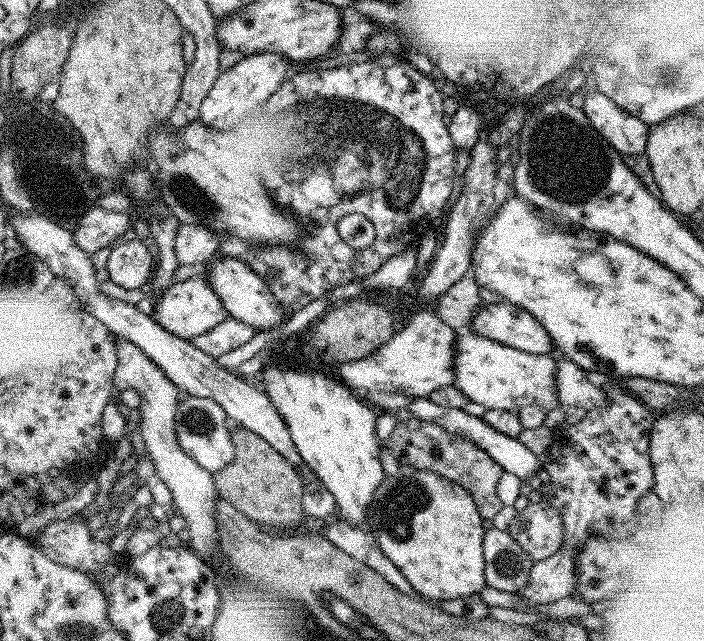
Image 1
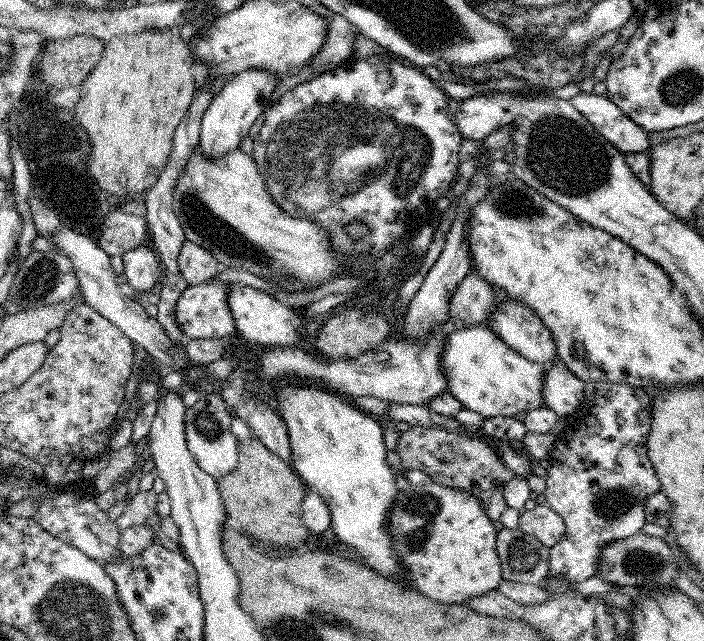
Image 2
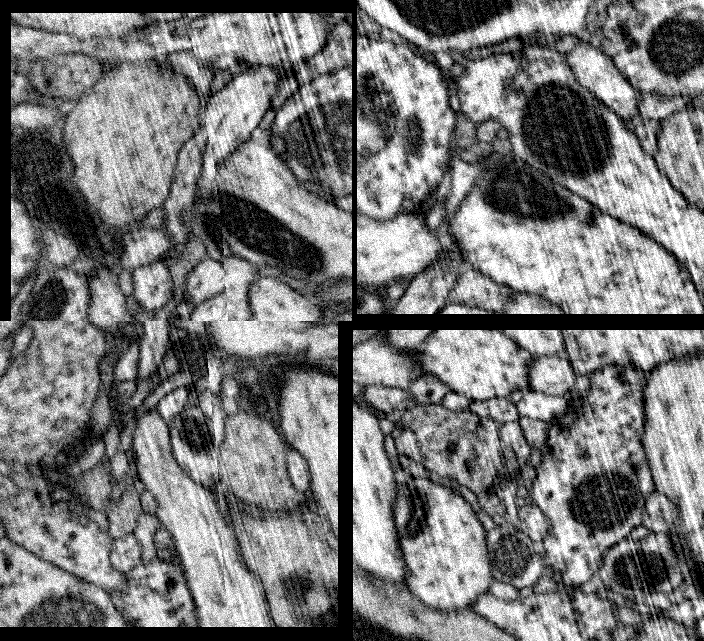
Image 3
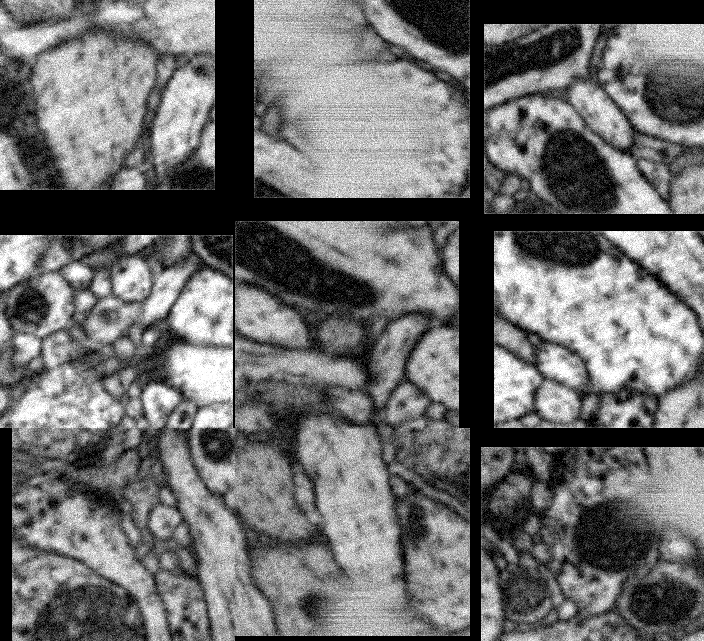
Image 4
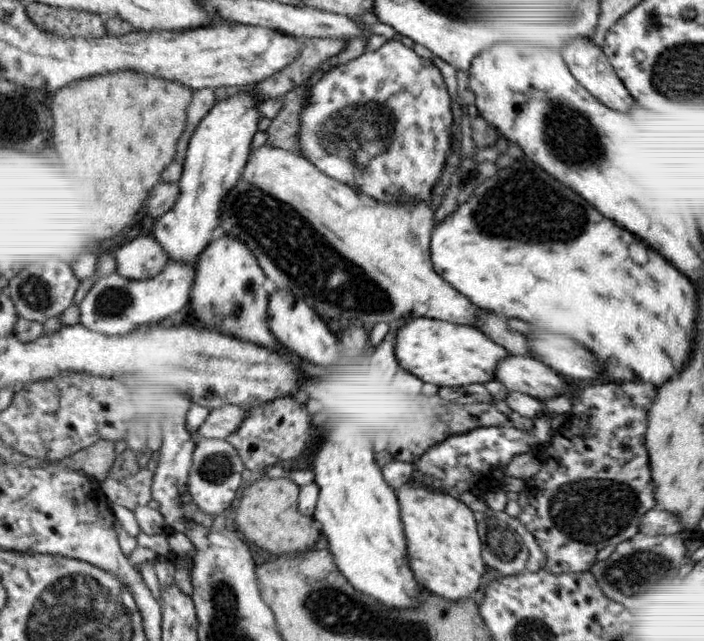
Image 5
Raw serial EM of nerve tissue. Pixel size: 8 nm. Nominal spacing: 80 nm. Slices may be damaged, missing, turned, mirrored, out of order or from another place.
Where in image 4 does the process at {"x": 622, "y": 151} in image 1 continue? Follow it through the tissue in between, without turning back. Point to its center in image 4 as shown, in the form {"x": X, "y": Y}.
{"x": 601, "y": 113}

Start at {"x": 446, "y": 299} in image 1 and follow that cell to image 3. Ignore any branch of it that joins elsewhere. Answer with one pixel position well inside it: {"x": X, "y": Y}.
{"x": 475, "y": 290}

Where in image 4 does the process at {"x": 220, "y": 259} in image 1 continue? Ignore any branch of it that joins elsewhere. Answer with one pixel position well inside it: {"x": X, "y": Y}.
{"x": 256, "y": 313}

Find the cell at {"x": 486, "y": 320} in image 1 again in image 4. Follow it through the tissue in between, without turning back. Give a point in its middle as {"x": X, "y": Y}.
{"x": 561, "y": 365}

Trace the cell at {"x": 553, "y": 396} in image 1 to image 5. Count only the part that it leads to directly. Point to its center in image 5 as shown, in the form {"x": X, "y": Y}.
{"x": 454, "y": 356}

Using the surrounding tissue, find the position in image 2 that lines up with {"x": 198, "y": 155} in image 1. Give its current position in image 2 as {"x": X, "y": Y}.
{"x": 201, "y": 168}

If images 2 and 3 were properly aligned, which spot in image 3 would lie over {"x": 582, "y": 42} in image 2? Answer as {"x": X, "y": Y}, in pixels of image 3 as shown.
{"x": 574, "y": 2}

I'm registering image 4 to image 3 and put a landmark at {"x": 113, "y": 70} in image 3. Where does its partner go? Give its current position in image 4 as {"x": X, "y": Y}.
{"x": 83, "y": 7}

